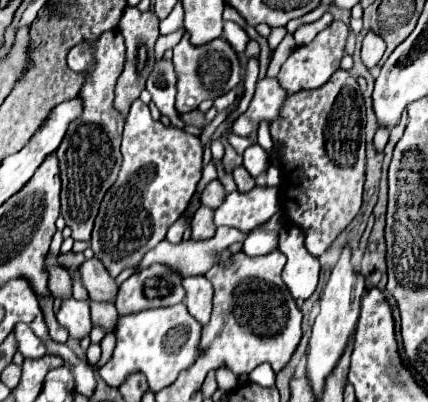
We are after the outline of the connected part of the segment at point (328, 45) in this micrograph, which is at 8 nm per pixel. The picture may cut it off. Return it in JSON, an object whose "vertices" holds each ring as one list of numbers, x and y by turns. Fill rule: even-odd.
{"vertices":[[333,20,333,24,325,30,321,30,313,42,305,44,305,46,297,46,291,56,285,60,285,64,281,66,279,70,279,82,281,86,287,90,287,92,299,92,303,88,307,90,313,90,313,88,319,88,323,86,331,74,339,68,339,62,343,58,343,48,345,48,345,38,347,38,347,32,349,32,349,26,339,22,339,20]]}

